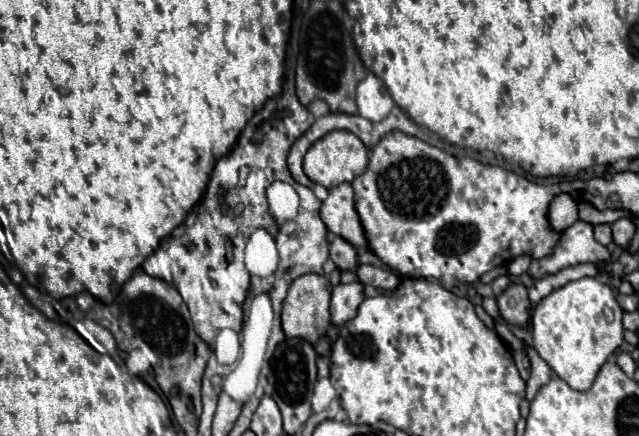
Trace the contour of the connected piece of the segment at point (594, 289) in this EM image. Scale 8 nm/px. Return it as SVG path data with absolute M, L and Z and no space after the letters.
M581 278L547 294L533 310L533 348L565 380L573 390L587 390L599 368L623 342L621 326L623 310L619 308L613 290L595 280Z

